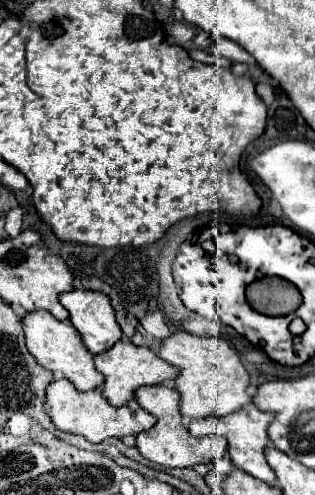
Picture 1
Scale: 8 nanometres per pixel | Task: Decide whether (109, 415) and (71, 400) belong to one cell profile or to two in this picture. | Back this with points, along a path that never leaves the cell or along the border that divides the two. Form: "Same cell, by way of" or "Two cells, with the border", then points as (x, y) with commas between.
Same cell, by way of (94, 418)

